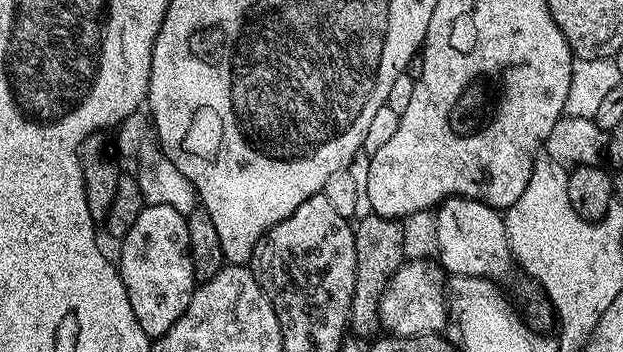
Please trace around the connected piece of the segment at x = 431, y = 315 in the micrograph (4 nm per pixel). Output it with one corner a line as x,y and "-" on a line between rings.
407,259
382,289
382,295
378,297
376,319
389,335
420,336
423,332
438,334
447,327
448,296
444,291
444,280
442,284
443,273
431,264
426,260

